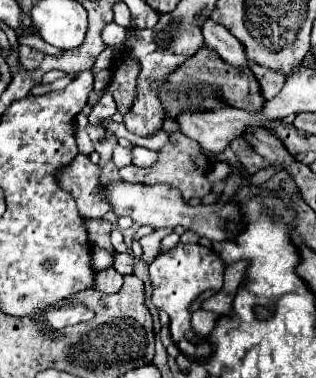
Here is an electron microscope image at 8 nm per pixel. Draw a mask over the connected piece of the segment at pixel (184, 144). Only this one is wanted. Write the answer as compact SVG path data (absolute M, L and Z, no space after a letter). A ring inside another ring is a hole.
M175 132L169 136L171 142L159 150L159 160L155 166L151 168L137 168L137 166L127 166L127 168L119 168L119 176L125 180L125 182L133 182L133 184L171 184L175 188L181 190L183 198L185 200L191 200L191 198L201 198L205 194L211 192L211 184L207 182L205 178L205 172L207 172L207 158L201 154L201 148L195 140L183 136L181 132Z

